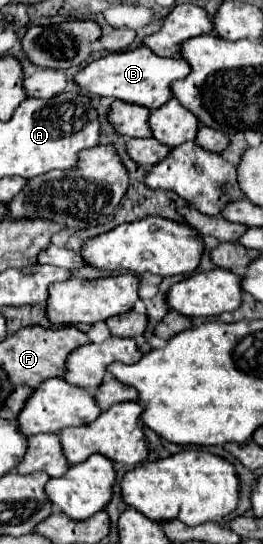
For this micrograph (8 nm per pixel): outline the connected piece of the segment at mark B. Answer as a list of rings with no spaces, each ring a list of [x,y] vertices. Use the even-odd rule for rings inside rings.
[[[143,45],[133,51],[109,53],[101,59],[91,61],[85,69],[81,69],[75,75],[75,83],[91,95],[115,97],[115,99],[123,99],[127,103],[157,109],[157,107],[165,105],[167,99],[171,99],[171,83],[187,77],[189,71],[191,69],[189,69],[187,61],[183,61],[183,57],[159,57]]]

